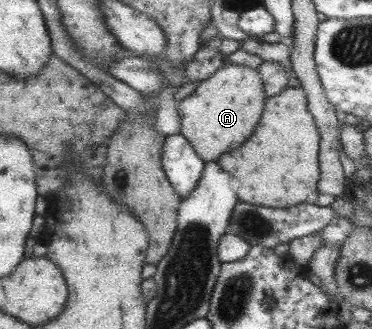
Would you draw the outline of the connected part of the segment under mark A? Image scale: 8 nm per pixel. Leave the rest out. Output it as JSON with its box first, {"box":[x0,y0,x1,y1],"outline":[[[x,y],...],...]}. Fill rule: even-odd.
{"box":[177,63,266,162],"outline":[[[226,63],[199,82],[190,95],[177,102],[179,134],[190,142],[203,162],[215,162],[222,153],[236,149],[250,137],[262,115],[265,101],[266,93],[257,69]]]}

